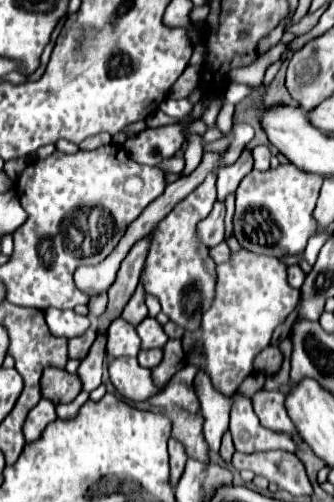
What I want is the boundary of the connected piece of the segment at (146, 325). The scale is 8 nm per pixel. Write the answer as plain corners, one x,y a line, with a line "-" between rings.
147,317
145,321
141,321
139,325
137,325
137,333
139,333
139,337
141,337
141,349
153,349
153,347
163,347
165,343
167,343
167,335
165,335
165,331
163,331
163,327
155,321
155,319
151,319
151,317

